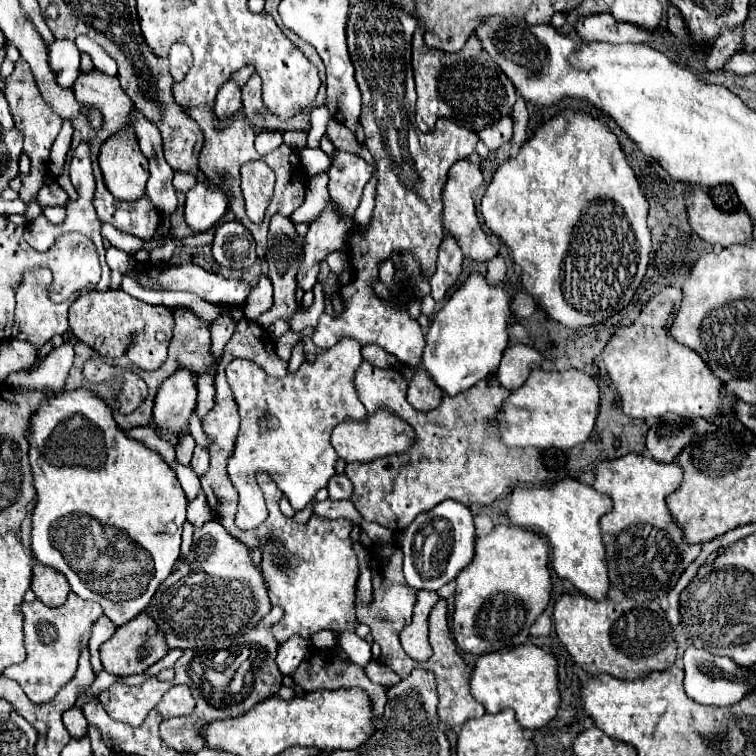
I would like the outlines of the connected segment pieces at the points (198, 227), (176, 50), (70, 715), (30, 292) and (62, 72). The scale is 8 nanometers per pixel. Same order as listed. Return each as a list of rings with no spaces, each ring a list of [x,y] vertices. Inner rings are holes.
[[[197,182],[189,192],[185,200],[185,224],[195,232],[207,232],[211,230],[227,212],[227,194],[223,190],[217,190],[215,184]]]
[[[175,44],[169,52],[169,62],[171,62],[171,76],[173,80],[183,80],[191,66],[191,52],[185,44]]]
[[[69,708],[63,712],[63,724],[71,732],[73,738],[81,738],[87,734],[87,720],[79,708]]]
[[[29,276],[27,282],[17,290],[17,322],[15,336],[17,340],[31,342],[41,348],[55,334],[65,334],[67,324],[67,308],[65,304],[53,304],[47,298],[47,280],[35,282],[35,276]]]
[[[55,40],[49,46],[49,64],[57,74],[61,86],[73,86],[79,76],[79,50],[75,42],[69,40]]]

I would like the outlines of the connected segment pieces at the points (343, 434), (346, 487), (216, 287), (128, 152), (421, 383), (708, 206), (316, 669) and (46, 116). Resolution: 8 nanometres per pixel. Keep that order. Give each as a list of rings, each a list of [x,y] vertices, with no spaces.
[[[379,408],[365,422],[343,422],[343,424],[339,424],[333,430],[331,444],[337,450],[339,458],[343,458],[347,464],[351,464],[351,462],[367,464],[367,462],[373,462],[377,458],[385,458],[385,456],[393,456],[393,454],[399,456],[399,454],[407,452],[415,442],[413,436],[415,436],[415,432],[407,422],[393,416],[391,412],[385,412],[385,408]]]
[[[335,474],[329,480],[327,490],[329,490],[329,498],[331,500],[347,500],[353,494],[353,484],[349,482],[349,478],[345,474]]]
[[[189,262],[165,268],[159,282],[165,290],[197,292],[197,296],[217,306],[245,306],[249,294],[253,292],[253,284],[247,280],[223,278]]]
[[[125,124],[125,128],[121,128],[119,132],[115,132],[113,136],[109,136],[99,152],[99,168],[103,172],[103,180],[105,186],[109,188],[109,192],[117,198],[117,200],[139,200],[141,196],[145,196],[145,184],[149,178],[149,166],[147,166],[147,158],[141,154],[135,132],[131,128],[131,124]]]
[[[417,370],[407,390],[409,404],[419,412],[429,412],[441,404],[441,398],[443,398],[443,392],[429,380],[429,376],[425,376],[425,372]]]
[[[691,186],[691,194],[685,196],[689,226],[693,232],[709,244],[743,244],[751,240],[751,220],[745,210],[721,212],[713,206],[713,200],[699,186]]]
[[[309,656],[301,662],[301,666],[297,668],[297,672],[293,674],[293,682],[299,688],[305,690],[317,690],[317,688],[329,688],[329,690],[337,690],[337,688],[363,688],[375,708],[375,718],[379,718],[383,714],[383,706],[387,702],[385,696],[385,688],[371,682],[363,668],[357,664],[343,664],[337,656]]]
[[[19,60],[15,64],[15,72],[7,78],[7,88],[5,88],[5,98],[9,102],[9,110],[11,116],[15,120],[15,126],[23,132],[25,138],[25,152],[31,158],[31,172],[27,174],[27,178],[21,178],[21,190],[19,190],[19,198],[23,202],[31,202],[37,194],[37,190],[43,186],[43,178],[47,174],[47,162],[49,162],[49,150],[61,130],[61,118],[57,114],[53,114],[53,110],[49,110],[47,104],[43,104],[41,92],[35,86],[31,68],[25,60]]]

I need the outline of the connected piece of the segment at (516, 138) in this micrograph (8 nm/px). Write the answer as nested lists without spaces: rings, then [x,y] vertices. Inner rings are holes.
[[[517,98],[515,108],[511,112],[511,120],[513,120],[513,138],[511,138],[511,156],[515,156],[521,148],[521,144],[527,140],[527,102],[525,98]]]

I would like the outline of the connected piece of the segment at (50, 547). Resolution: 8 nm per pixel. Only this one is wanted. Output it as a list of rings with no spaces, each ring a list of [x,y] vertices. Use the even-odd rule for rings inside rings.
[[[79,388],[79,390],[65,390],[61,394],[53,394],[47,400],[43,400],[37,408],[37,412],[33,414],[33,418],[29,420],[29,430],[25,432],[25,438],[29,442],[29,462],[31,462],[31,472],[33,472],[33,486],[35,486],[35,506],[33,506],[33,514],[31,514],[31,522],[33,522],[33,530],[31,530],[31,550],[33,556],[39,564],[43,566],[51,566],[57,572],[65,574],[65,578],[71,584],[71,590],[83,598],[83,600],[95,600],[103,606],[105,616],[111,618],[113,624],[127,624],[129,620],[133,620],[137,614],[143,612],[143,608],[151,602],[153,594],[157,592],[157,588],[161,586],[161,582],[171,574],[177,558],[179,558],[179,546],[181,546],[181,532],[183,532],[183,522],[185,522],[185,508],[187,508],[187,496],[179,484],[179,480],[175,478],[175,472],[165,464],[165,460],[145,448],[143,442],[137,442],[129,436],[125,436],[125,432],[117,426],[117,422],[113,420],[113,410],[111,406],[99,398],[95,392],[87,390],[87,388]],[[79,446],[83,446],[85,454],[79,456]]]

